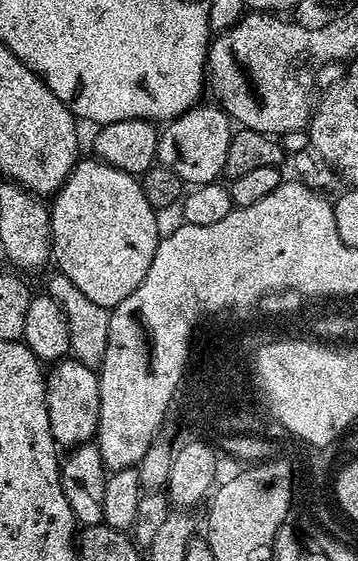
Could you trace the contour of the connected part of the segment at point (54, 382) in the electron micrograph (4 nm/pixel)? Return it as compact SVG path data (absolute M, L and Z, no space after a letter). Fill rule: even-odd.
M72 356L53 363L46 374L46 403L52 436L59 447L73 448L91 441L100 420L100 384L95 367L80 364Z

